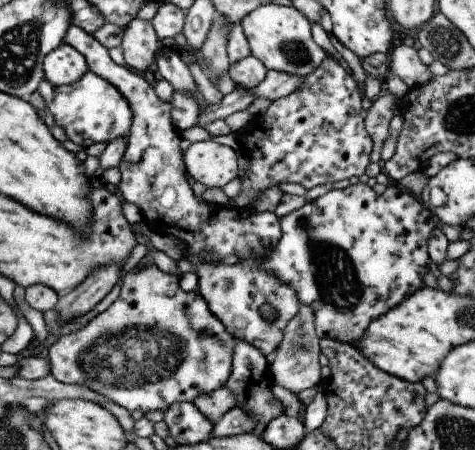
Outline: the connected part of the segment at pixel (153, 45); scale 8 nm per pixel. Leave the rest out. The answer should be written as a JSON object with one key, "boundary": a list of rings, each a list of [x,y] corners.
{"boundary":[[[133,19],[124,30],[121,45],[126,66],[143,73],[163,50],[161,39],[156,36],[152,20]]]}

